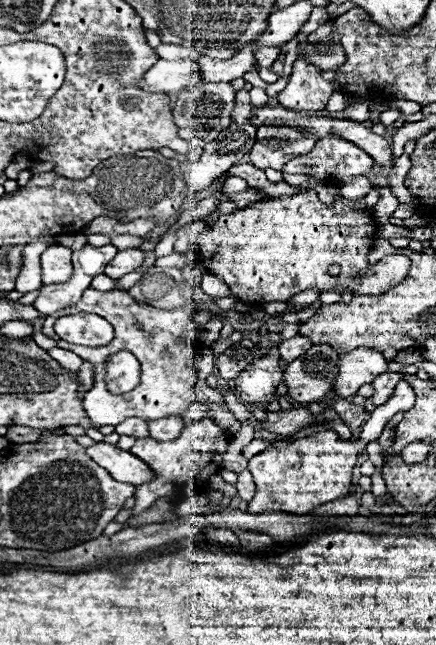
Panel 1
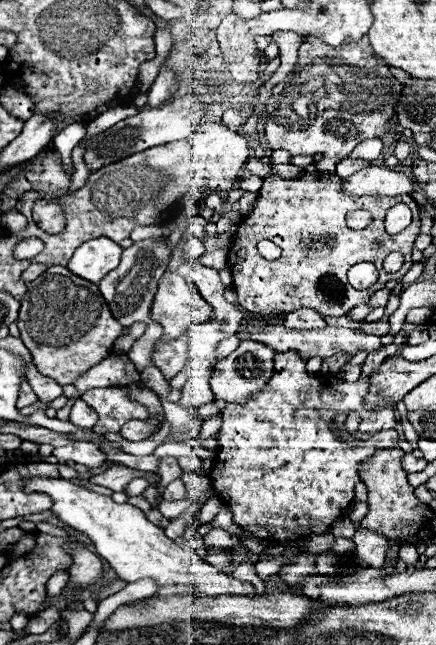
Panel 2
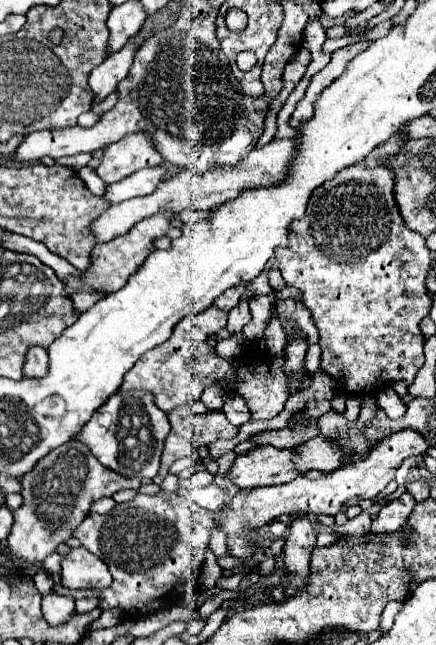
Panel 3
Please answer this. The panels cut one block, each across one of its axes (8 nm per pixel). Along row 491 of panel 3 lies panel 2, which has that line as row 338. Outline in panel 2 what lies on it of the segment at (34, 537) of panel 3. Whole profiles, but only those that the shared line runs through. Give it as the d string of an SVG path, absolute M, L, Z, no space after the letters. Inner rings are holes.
M50 266L28 284L26 294L20 298L18 328L26 348L32 352L36 370L42 376L50 376L60 386L72 384L78 376L104 360L114 352L114 342L126 334L112 318L98 286L82 280L64 266Z

